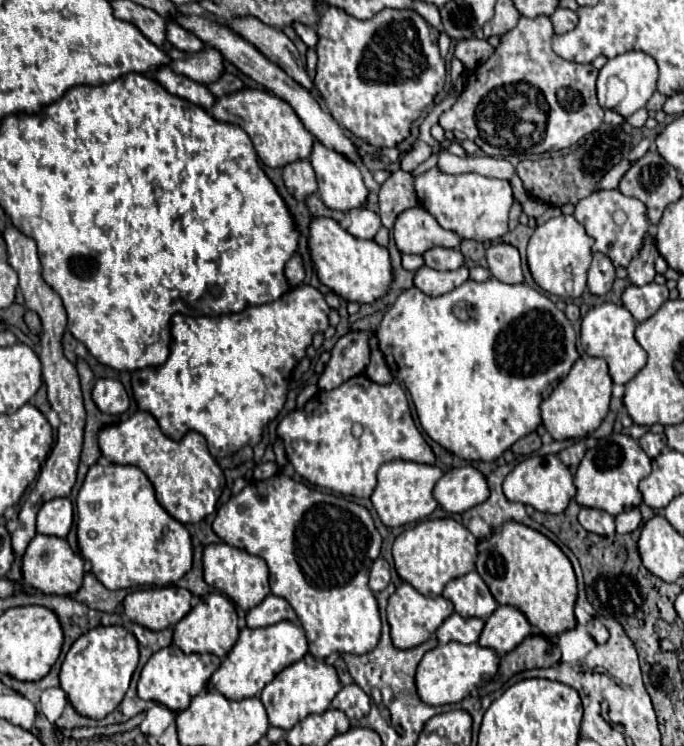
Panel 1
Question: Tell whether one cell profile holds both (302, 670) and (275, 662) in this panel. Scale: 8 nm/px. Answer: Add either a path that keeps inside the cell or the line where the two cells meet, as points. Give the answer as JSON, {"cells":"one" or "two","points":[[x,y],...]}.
{"cells":"two","points":[[259,697],[263,689],[285,667],[301,661],[309,652]]}

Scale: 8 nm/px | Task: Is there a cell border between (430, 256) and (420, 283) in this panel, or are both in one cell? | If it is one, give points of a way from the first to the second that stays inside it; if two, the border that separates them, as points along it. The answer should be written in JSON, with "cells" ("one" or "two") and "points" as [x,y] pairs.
{"cells":"two","points":[[424,266],[438,270],[455,270],[458,269],[461,265],[464,265],[465,263]]}

